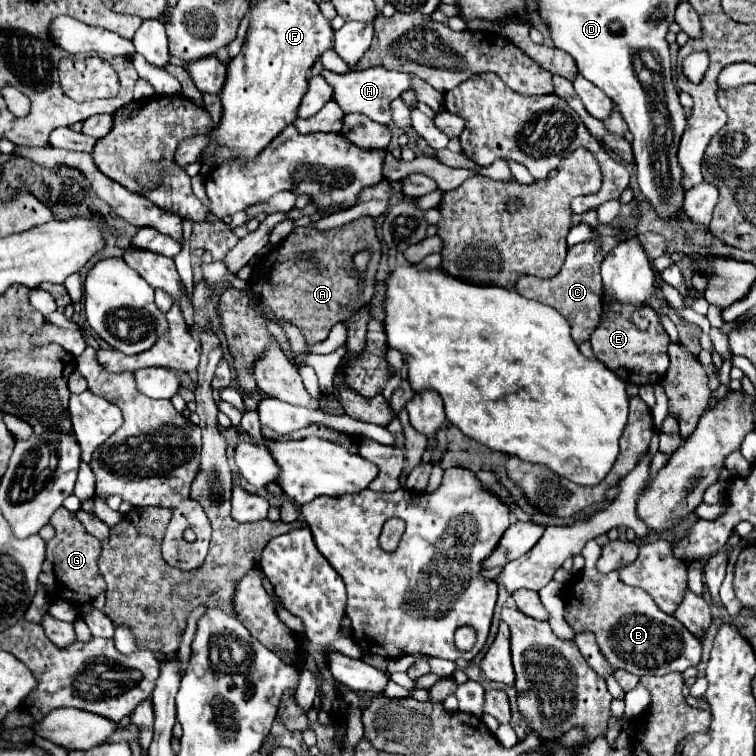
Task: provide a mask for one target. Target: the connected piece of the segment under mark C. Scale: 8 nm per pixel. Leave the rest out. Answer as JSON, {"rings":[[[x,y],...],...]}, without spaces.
{"rings":[[[595,237],[589,241],[583,241],[567,251],[567,259],[561,267],[561,273],[547,281],[539,281],[535,277],[521,277],[515,285],[515,291],[525,297],[539,301],[543,305],[549,305],[557,309],[571,325],[571,335],[575,343],[587,341],[593,333],[593,329],[601,321],[601,309],[603,309],[603,287],[601,287],[601,275],[599,267],[603,257],[617,245],[619,241],[615,237]]]}

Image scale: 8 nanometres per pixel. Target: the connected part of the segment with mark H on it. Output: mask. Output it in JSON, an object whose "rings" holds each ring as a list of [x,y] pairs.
{"rings":[[[369,67],[365,71],[349,71],[345,75],[323,71],[321,75],[329,81],[329,85],[335,91],[333,101],[343,105],[343,109],[347,109],[347,113],[363,113],[383,125],[391,123],[391,101],[395,97],[399,97],[399,93],[403,93],[411,83],[411,75],[395,73],[395,71],[379,69],[379,67]]]}

